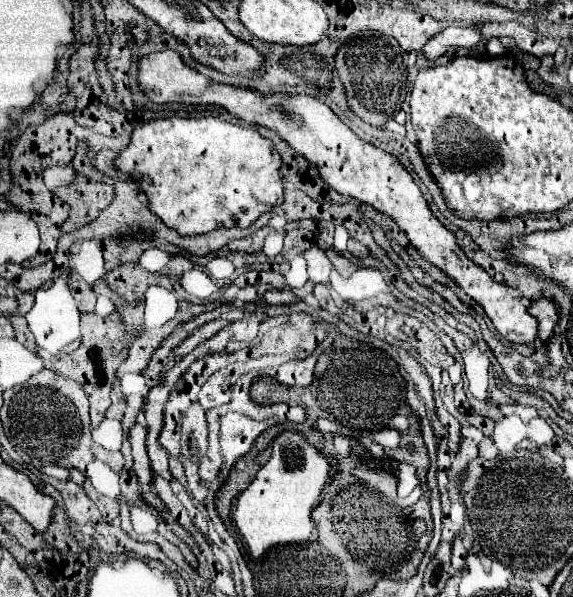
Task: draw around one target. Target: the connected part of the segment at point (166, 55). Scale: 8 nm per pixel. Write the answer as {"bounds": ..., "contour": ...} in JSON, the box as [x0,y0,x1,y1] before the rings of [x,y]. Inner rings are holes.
{"bounds":[138,51,538,343],"contour":[[[160,51],[144,57],[140,61],[138,83],[154,103],[176,101],[192,105],[222,105],[226,111],[238,115],[240,119],[276,131],[292,149],[296,149],[302,157],[306,157],[308,163],[316,167],[320,179],[328,187],[342,195],[350,195],[358,201],[364,201],[380,213],[392,217],[392,221],[398,223],[398,227],[408,235],[410,243],[420,251],[426,261],[438,265],[476,303],[484,307],[488,319],[494,323],[494,327],[504,339],[512,343],[534,343],[538,339],[538,321],[528,313],[526,305],[522,303],[520,291],[496,283],[480,265],[472,263],[462,251],[462,247],[456,243],[454,233],[446,229],[430,211],[430,205],[424,199],[420,187],[414,183],[412,175],[400,163],[400,159],[362,141],[322,101],[300,93],[260,93],[250,87],[216,83],[210,77],[188,67],[182,55],[176,51]]]}

